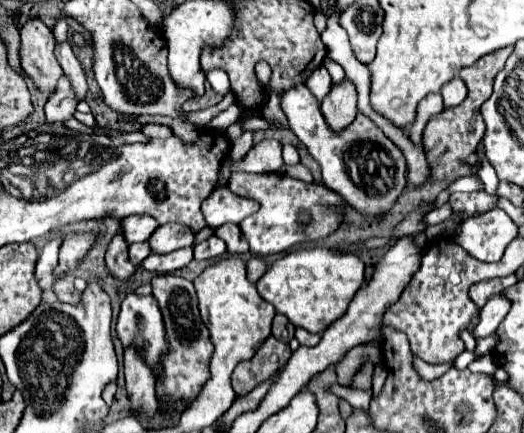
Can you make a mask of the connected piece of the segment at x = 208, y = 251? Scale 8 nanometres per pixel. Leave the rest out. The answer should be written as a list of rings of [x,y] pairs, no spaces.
[[[211,235],[209,239],[201,241],[195,245],[195,259],[201,261],[201,259],[213,259],[213,257],[221,257],[223,253],[227,251],[227,245],[225,241],[221,241],[219,237]]]

